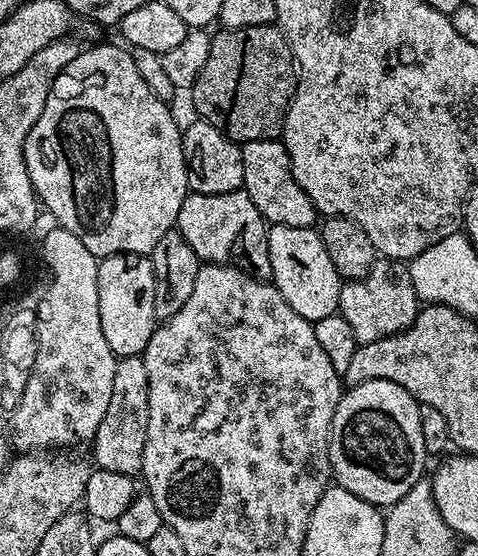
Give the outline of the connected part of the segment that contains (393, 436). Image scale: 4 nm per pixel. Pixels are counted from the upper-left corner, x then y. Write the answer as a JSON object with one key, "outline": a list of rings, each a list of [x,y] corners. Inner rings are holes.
{"outline":[[[365,381],[356,387],[347,387],[342,397],[339,398],[337,413],[333,413],[333,421],[331,422],[331,469],[334,482],[349,493],[361,497],[366,503],[371,503],[380,509],[390,509],[394,507],[397,501],[401,501],[401,497],[405,497],[405,493],[409,493],[409,489],[413,489],[413,485],[417,485],[417,481],[424,478],[423,466],[429,462],[425,441],[421,438],[420,406],[408,391],[401,389],[401,385],[397,385],[393,381]]]}

